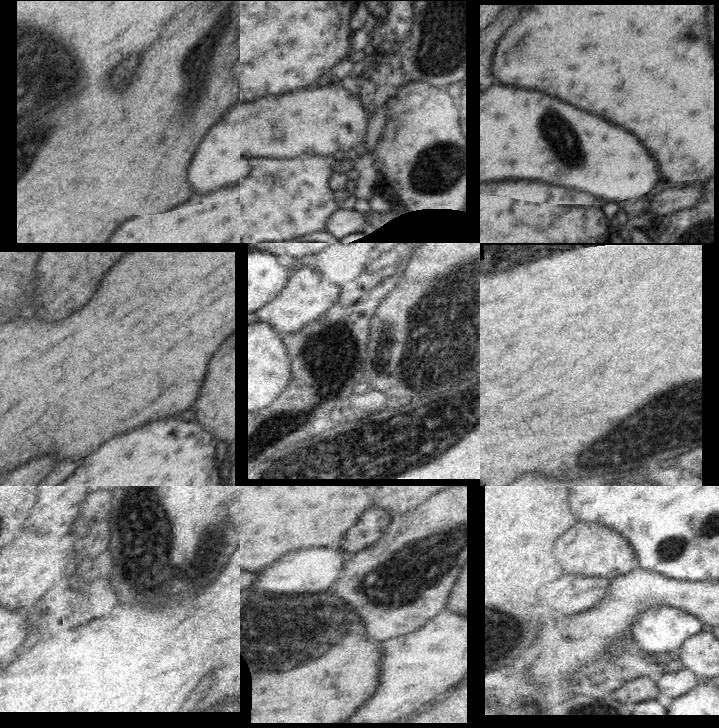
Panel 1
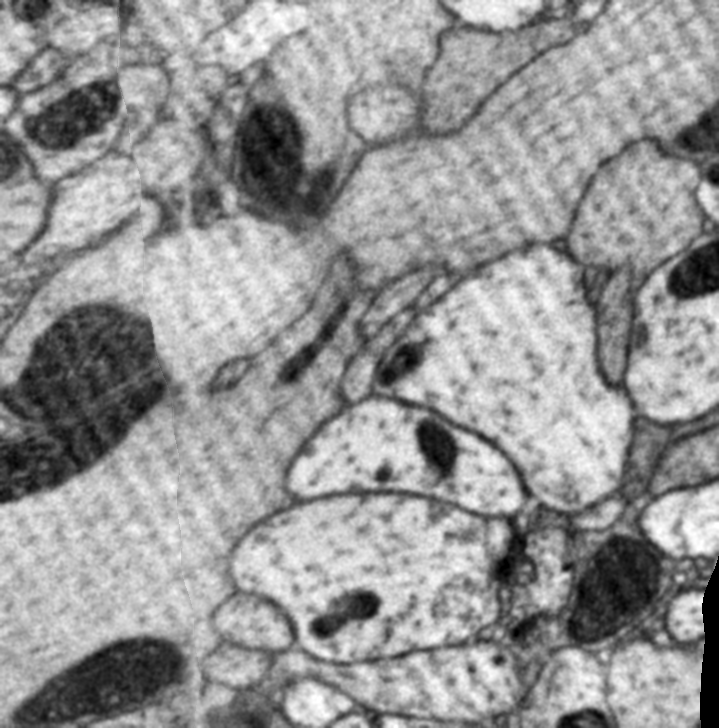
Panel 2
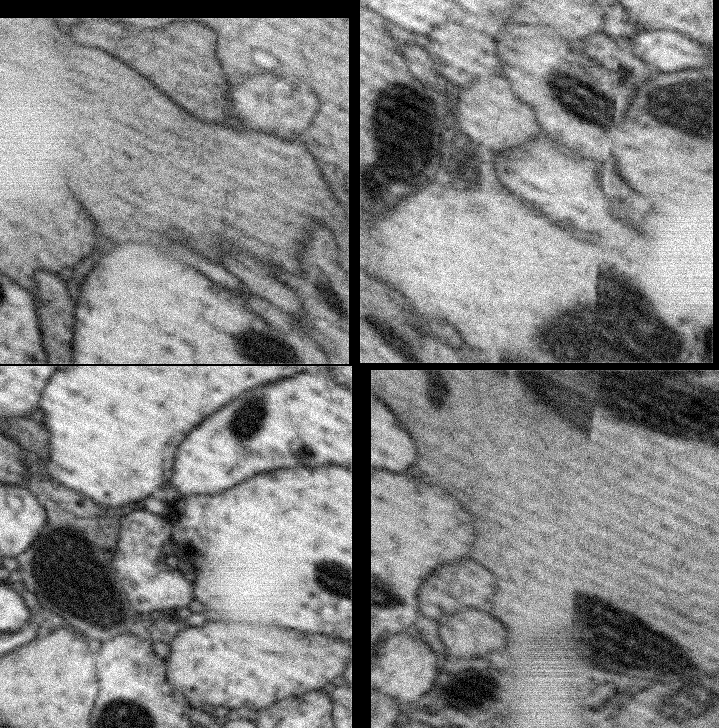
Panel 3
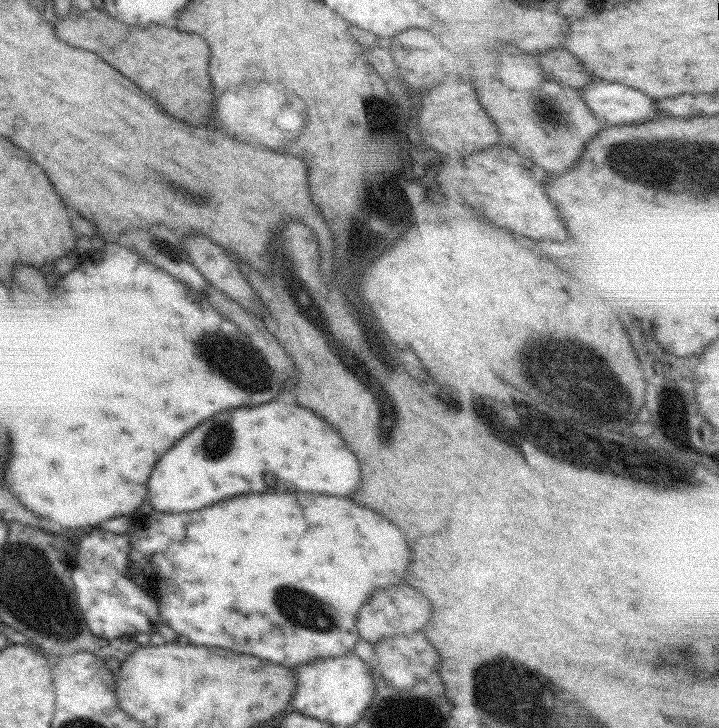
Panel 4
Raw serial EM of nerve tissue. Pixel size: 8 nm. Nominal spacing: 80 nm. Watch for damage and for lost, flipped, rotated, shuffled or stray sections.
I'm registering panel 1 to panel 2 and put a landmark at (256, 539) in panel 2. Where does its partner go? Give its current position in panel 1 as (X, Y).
(131, 233)

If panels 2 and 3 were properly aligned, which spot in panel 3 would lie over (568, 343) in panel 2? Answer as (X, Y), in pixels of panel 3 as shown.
(109, 348)

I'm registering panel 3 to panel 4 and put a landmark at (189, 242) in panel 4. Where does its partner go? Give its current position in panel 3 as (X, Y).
(205, 233)

